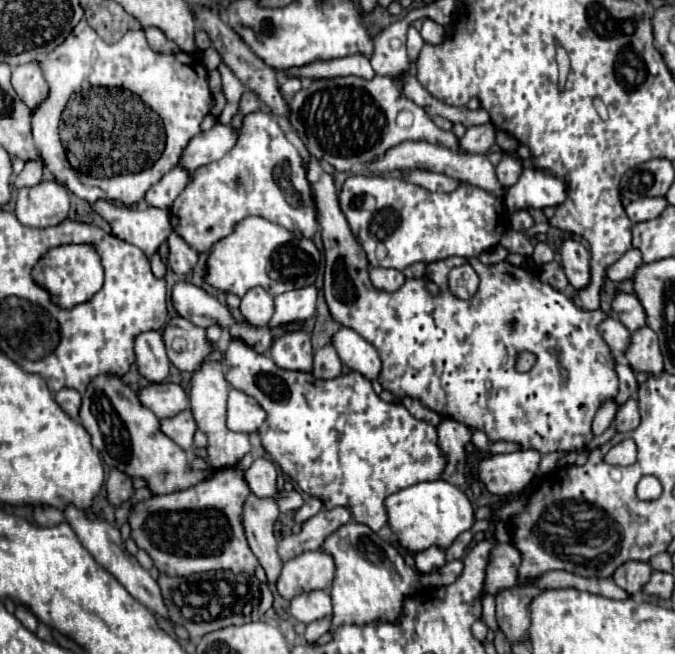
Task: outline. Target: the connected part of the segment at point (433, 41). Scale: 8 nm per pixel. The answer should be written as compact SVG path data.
M424 19L424 25L422 25L420 33L422 33L424 41L430 43L430 45L440 45L440 43L444 43L444 39L446 39L442 25L438 25L438 23L432 21L432 19Z

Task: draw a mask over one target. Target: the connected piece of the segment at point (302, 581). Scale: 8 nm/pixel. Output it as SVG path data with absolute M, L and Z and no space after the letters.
M304 551L294 559L288 559L282 567L276 583L278 593L292 601L294 597L318 589L328 589L336 575L334 559L324 551Z

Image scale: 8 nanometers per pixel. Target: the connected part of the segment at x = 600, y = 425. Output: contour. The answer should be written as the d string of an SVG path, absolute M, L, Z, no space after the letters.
M614 401L604 403L604 405L598 409L596 417L594 417L592 433L594 433L594 435L602 435L602 433L604 433L604 431L610 427L610 423L612 423L614 415L616 415L616 403L614 403Z

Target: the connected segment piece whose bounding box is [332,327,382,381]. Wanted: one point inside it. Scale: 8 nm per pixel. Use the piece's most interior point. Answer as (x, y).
(359, 355)

